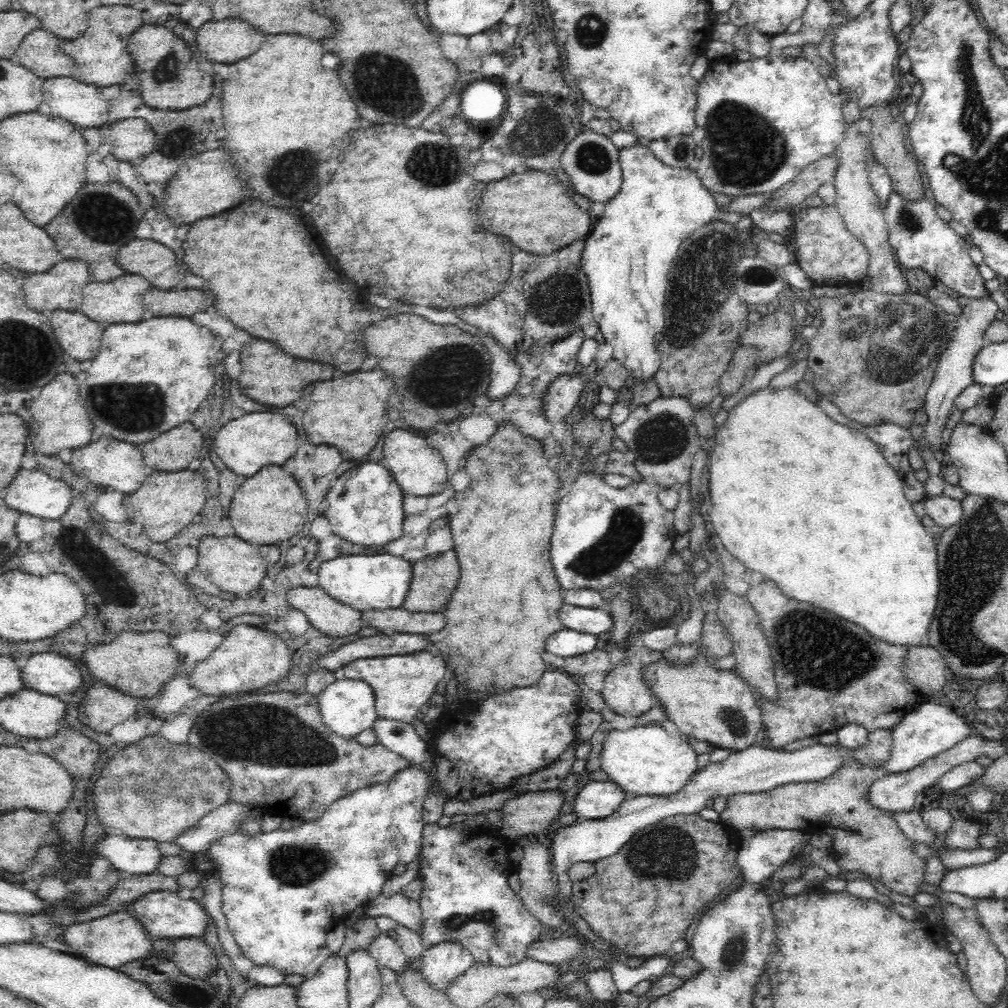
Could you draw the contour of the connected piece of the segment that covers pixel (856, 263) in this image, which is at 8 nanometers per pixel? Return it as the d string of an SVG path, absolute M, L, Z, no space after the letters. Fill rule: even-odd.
M825 205L794 210L791 236L797 244L797 264L816 287L846 287L869 276L869 252L845 225L838 207Z

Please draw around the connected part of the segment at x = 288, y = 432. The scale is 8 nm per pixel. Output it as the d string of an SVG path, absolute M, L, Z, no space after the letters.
M252 412L244 418L229 421L220 431L214 432L215 450L222 463L234 474L254 476L263 466L283 466L296 454L298 436L296 428L284 420L280 414L272 412Z

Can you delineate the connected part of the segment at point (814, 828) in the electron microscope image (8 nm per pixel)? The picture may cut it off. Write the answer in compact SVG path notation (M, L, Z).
M846 762L849 765L842 767L837 773L834 773L832 777L825 778L824 781L816 781L815 783L806 784L805 782L799 783L790 783L780 786L775 786L772 790L767 790L763 793L758 794L737 794L732 795L727 798L727 806L724 811L721 812L720 818L724 824L729 828L734 829L736 832L743 830L744 828L750 828L757 831L765 831L766 829L797 829L812 836L813 834L826 834L832 837L832 846L830 851L832 856L835 858L835 865L839 866L842 869L842 872L848 873L850 876L866 877L874 881L875 883L882 888L883 892L897 892L900 895L906 895L908 897L914 898L918 893L921 893L921 885L924 884L925 874L927 873L927 860L915 853L913 849L913 843L910 841L907 836L901 831L901 828L896 822L894 813L886 811L884 809L879 809L874 806L869 800L869 789L878 779L874 770L866 767L858 767L856 762Z

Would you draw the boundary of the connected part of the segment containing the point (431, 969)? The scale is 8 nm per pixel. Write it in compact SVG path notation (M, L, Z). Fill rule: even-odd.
M442 942L425 950L421 964L424 981L432 989L445 993L475 962L462 945Z

